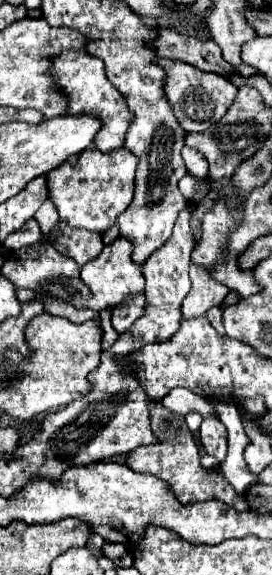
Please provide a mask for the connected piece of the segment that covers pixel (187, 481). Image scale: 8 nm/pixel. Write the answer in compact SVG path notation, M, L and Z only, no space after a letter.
M150 402L148 410L150 410L150 420L152 420L152 432L154 432L158 442L152 444L152 446L140 446L138 450L132 450L128 454L126 464L130 468L134 468L136 472L146 472L146 474L158 476L164 482L168 482L170 492L178 498L178 502L182 502L186 506L192 504L192 502L206 502L206 500L216 498L216 500L232 506L234 510L248 510L246 496L238 494L224 480L222 474L202 468L200 454L198 454L198 448L196 448L196 442L194 442L194 434L186 428L184 416L166 410L162 406L162 402Z

